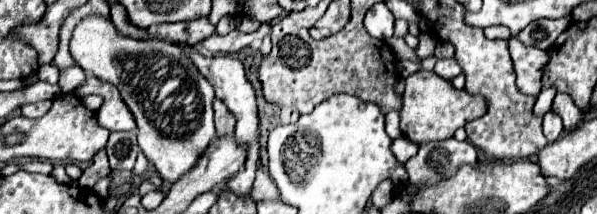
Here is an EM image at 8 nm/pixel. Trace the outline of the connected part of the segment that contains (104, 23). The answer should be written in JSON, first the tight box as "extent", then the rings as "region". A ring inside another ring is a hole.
{"extent":[70,17,214,183],"region":[[[86,17],[74,29],[70,53],[86,73],[100,77],[102,81],[114,83],[120,89],[122,99],[126,101],[138,125],[138,145],[166,183],[176,183],[182,175],[186,175],[186,171],[194,167],[194,163],[198,163],[202,151],[206,151],[210,139],[214,137],[214,89],[210,87],[210,83],[206,83],[206,79],[202,79],[198,69],[192,65],[192,61],[188,59],[188,55],[184,55],[180,47],[170,45],[162,39],[130,39],[120,35],[110,19]]]}

